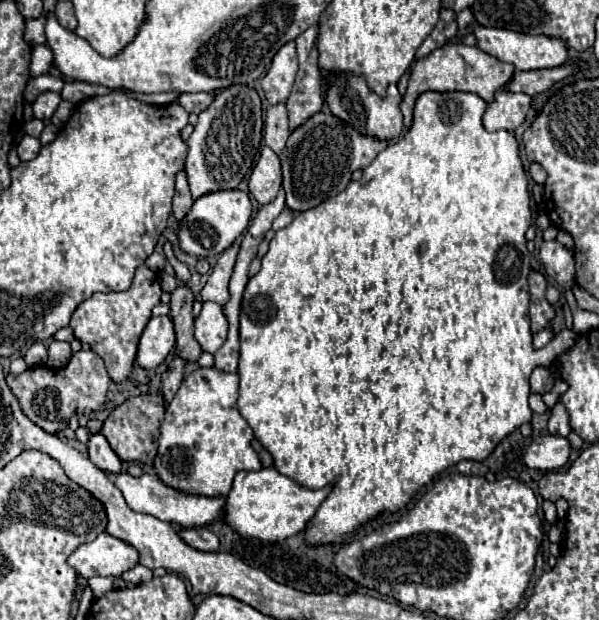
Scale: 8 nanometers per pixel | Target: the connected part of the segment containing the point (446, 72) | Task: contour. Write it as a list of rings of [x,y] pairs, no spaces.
[[[446,43],[438,49],[434,49],[430,55],[416,59],[412,67],[408,69],[408,87],[402,97],[402,115],[404,115],[404,129],[408,131],[412,125],[412,109],[420,93],[424,91],[470,91],[480,95],[484,101],[494,101],[494,93],[498,89],[504,89],[516,69],[512,63],[504,63],[478,47],[468,47],[462,43]]]

